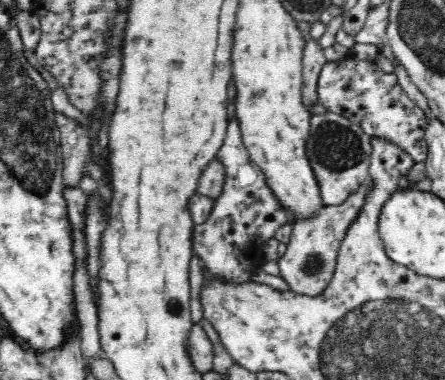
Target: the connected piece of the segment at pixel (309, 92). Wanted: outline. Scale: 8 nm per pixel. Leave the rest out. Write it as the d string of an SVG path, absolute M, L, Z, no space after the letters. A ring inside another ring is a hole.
M316 39L306 41L303 50L302 68L303 68L303 85L302 96L303 103L308 109L312 105L318 105L317 81L322 67L328 62L324 57L324 49Z

